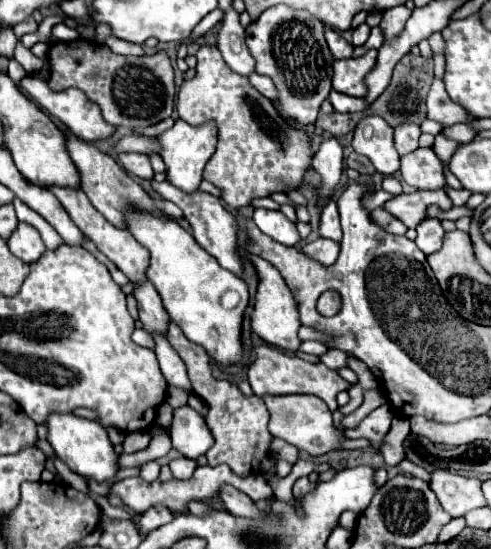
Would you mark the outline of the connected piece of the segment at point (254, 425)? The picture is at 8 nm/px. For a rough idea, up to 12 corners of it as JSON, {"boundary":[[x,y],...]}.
{"boundary":[[171,322],[167,340],[205,400],[209,466],[261,474],[271,454],[261,398],[215,380],[207,352]]}

